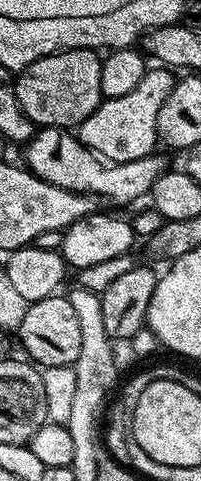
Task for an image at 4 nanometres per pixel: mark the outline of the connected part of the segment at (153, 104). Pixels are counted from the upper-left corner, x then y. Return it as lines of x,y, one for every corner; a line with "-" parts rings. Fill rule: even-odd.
157,65
146,70
143,81
131,89
131,93
123,93
123,97
105,99
77,128
75,134
81,144
91,149
103,159
110,159
112,163
126,163
139,161
143,157
154,154
158,150
157,122
159,109
163,109
163,101
171,93
175,82
175,75
164,66

